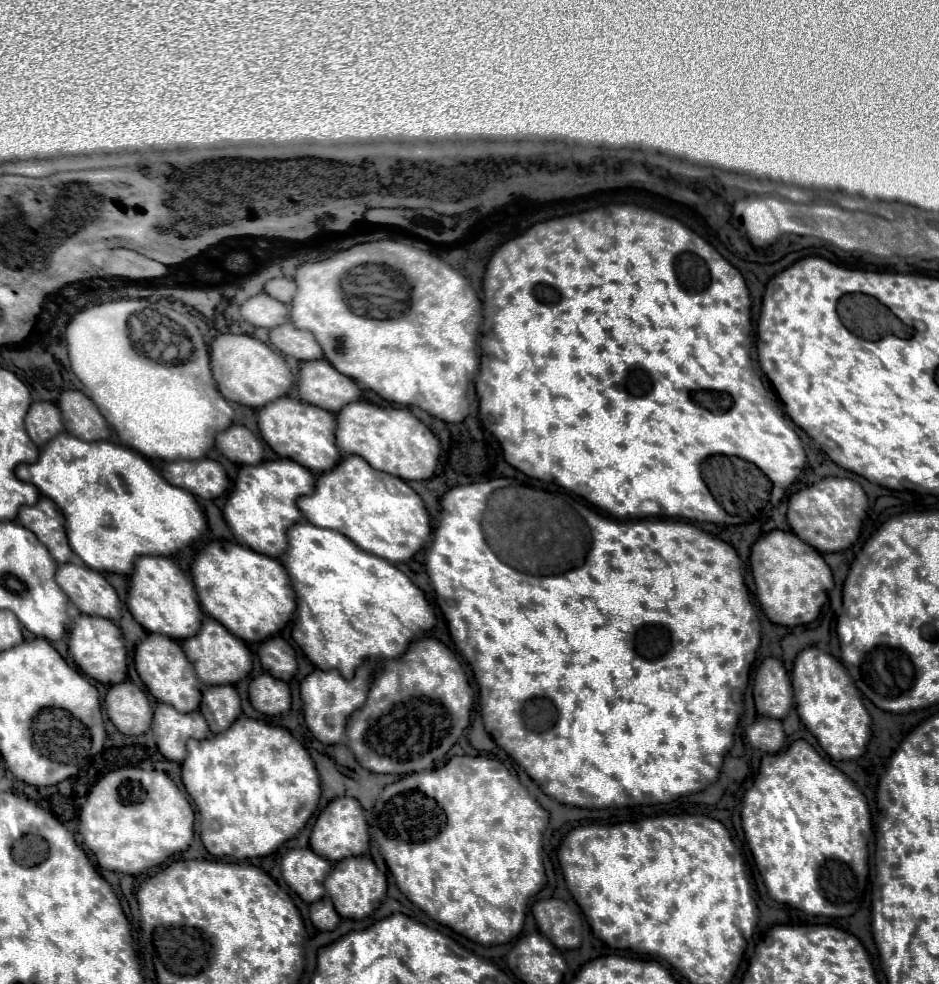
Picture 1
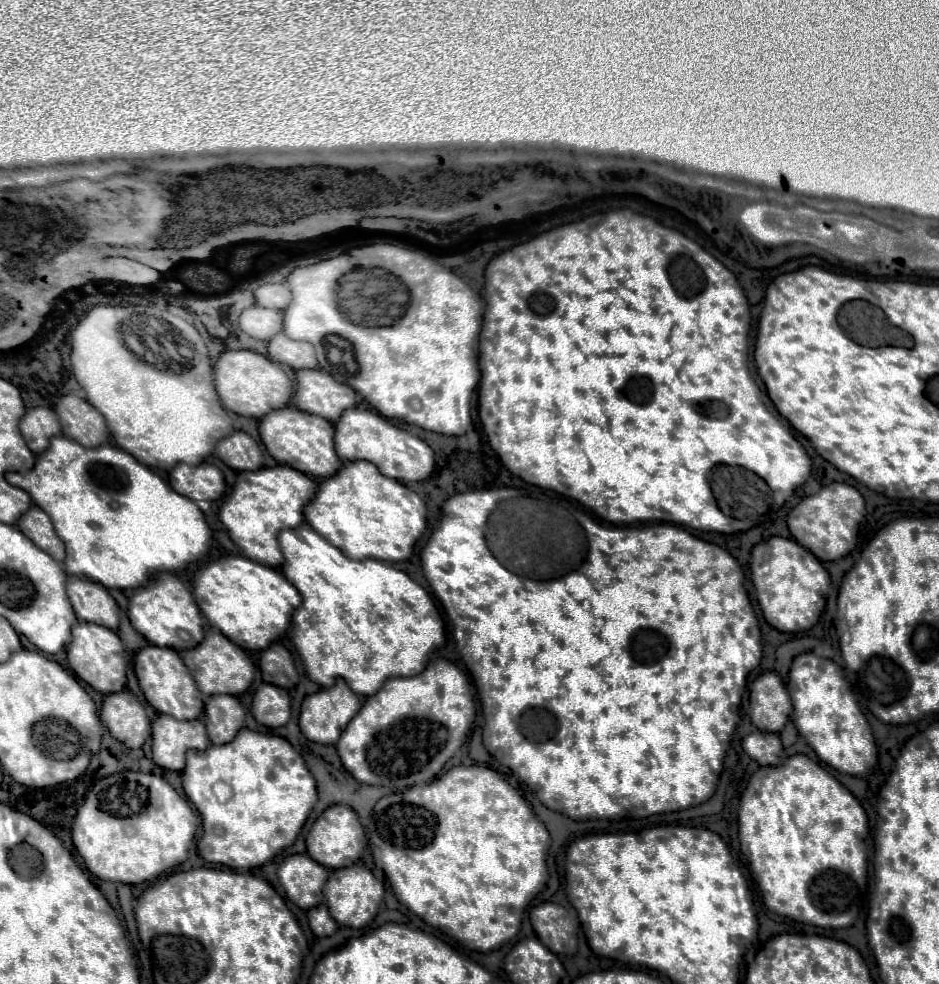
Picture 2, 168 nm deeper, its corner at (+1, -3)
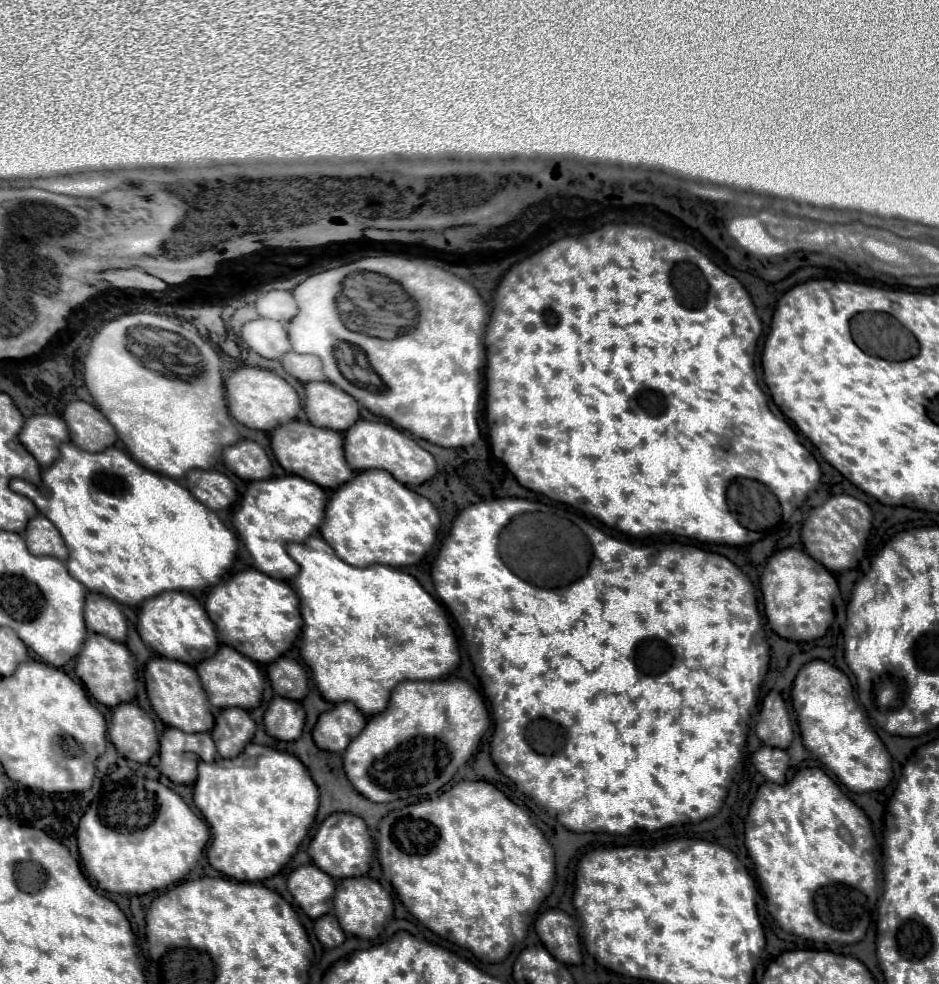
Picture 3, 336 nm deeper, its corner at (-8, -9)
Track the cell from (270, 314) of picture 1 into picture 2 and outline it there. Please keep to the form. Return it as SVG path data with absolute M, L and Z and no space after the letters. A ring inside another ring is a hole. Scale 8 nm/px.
M251 306L241 312L239 328L255 340L269 342L275 334L283 330L283 312L261 308L261 306Z

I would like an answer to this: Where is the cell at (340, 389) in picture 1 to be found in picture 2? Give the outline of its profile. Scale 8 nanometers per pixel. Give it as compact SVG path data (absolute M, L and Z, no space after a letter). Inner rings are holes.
M301 370L297 372L297 392L295 392L295 404L299 410L321 416L329 422L337 422L341 412L355 406L355 392L347 384L339 384L329 376L325 370Z

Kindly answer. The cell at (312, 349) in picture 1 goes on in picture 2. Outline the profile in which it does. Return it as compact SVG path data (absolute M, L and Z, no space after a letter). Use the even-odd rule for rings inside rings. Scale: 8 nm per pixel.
M277 334L269 342L269 358L279 364L287 364L293 370L301 368L317 368L315 348L309 342L297 342L287 338L285 334Z

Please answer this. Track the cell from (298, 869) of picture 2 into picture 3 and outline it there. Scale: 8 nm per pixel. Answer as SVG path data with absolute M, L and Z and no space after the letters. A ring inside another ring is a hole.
M314 864L298 866L290 874L288 892L310 918L320 918L332 910L334 880Z

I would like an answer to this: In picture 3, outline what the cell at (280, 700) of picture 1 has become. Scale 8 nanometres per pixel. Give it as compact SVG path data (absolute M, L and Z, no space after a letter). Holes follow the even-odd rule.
M276 696L264 712L266 732L278 740L296 740L304 726L304 708L300 702Z

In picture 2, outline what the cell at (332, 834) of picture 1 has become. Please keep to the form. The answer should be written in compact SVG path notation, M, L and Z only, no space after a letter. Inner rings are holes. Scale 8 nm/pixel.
M329 806L313 824L307 834L307 854L325 868L345 868L359 862L365 848L365 830L359 824L357 814L349 806Z

